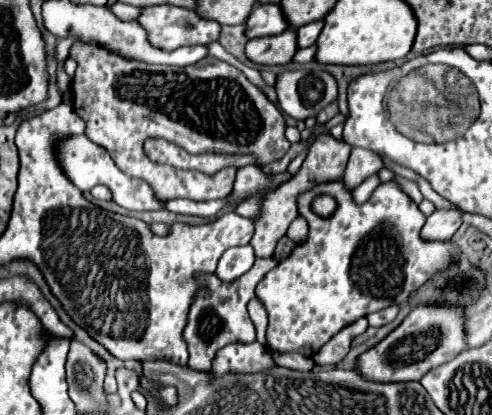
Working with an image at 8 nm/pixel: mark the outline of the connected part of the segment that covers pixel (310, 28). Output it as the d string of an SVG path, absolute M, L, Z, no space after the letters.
M318 20L318 22L312 22L312 24L306 24L306 26L298 28L298 48L302 50L302 48L312 46L312 44L316 42L316 38L318 38L320 30L322 30L322 20Z

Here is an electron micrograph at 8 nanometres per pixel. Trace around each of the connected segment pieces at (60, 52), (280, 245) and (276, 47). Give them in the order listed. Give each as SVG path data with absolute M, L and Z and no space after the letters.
M63 38L58 40L58 44L56 47L56 60L58 62L66 60L69 54L69 49L72 44L77 40L77 38Z
M284 236L276 245L275 259L280 262L287 257L294 248L294 243L287 236Z
M286 30L278 36L254 38L246 44L246 56L260 66L282 66L296 54L296 30Z

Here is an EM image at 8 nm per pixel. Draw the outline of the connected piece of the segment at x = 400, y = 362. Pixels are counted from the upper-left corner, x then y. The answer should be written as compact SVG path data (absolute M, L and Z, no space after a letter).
M416 306L402 324L382 342L362 352L356 360L356 372L372 382L408 382L420 380L432 368L446 364L464 350L464 326L460 308L452 306Z

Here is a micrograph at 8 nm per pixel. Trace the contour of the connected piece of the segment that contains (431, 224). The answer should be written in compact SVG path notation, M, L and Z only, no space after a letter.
M436 210L432 216L428 216L422 236L424 240L450 240L460 224L462 220L456 210Z

